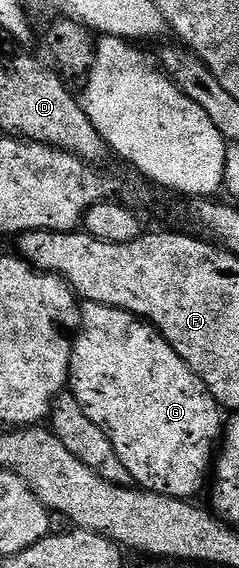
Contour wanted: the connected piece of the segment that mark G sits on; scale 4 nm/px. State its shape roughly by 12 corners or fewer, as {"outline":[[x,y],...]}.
{"outline":[[86,303],[69,378],[147,492],[192,501],[223,409],[146,320]]}

